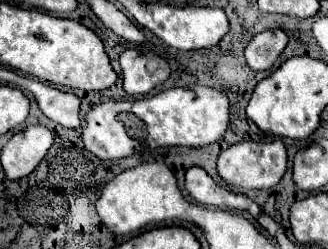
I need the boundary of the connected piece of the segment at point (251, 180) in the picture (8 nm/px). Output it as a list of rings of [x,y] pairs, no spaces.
[[[280,139],[270,141],[270,143],[262,143],[262,141],[240,141],[234,143],[232,147],[224,149],[218,155],[218,175],[236,187],[244,187],[244,189],[270,189],[274,187],[288,165],[288,157],[286,157],[286,147]]]

